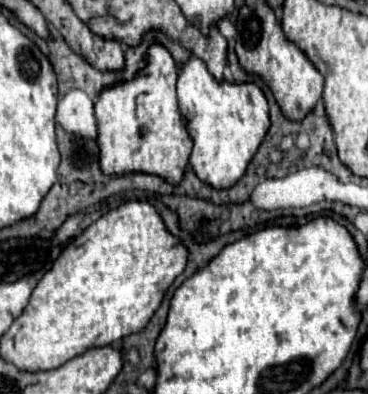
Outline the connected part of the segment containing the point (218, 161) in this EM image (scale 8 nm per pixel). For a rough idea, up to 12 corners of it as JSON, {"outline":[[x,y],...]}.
{"outline":[[192,55],[178,101],[200,181],[232,187],[270,127],[252,81]]}

